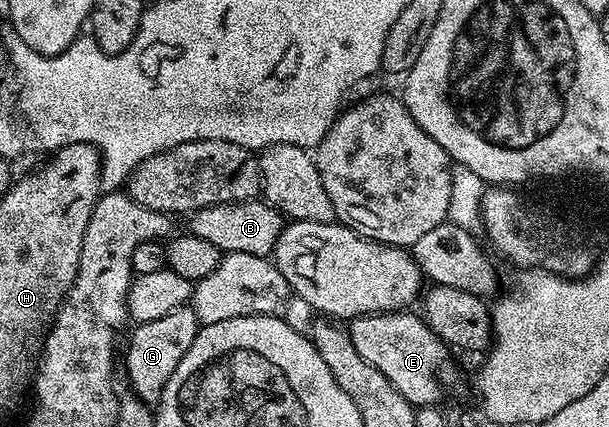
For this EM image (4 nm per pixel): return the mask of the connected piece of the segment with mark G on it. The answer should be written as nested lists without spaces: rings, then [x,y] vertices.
[[[184,304],[176,311],[168,311],[168,315],[163,315],[160,319],[152,319],[143,325],[135,324],[133,328],[134,334],[126,345],[125,376],[129,388],[139,399],[157,403],[172,371],[176,371],[176,363],[180,363],[180,359],[184,359],[184,351],[192,347],[192,339],[196,339],[200,322],[193,308]]]

